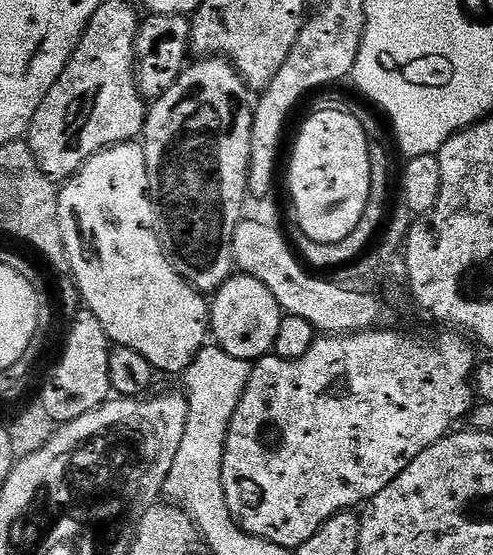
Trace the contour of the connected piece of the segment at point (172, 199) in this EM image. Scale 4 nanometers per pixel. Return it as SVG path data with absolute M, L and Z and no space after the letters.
M216 55L206 56L204 59L194 60L192 64L182 73L180 79L175 82L169 89L167 101L173 104L173 114L170 115L169 121L177 125L169 133L169 142L165 145L165 162L161 165L161 201L159 197L159 236L165 252L168 253L170 261L177 269L177 274L186 283L193 286L198 293L212 295L221 288L221 284L228 277L234 276L235 266L233 261L233 236L237 226L243 220L241 212L245 209L245 197L249 188L249 160L251 159L251 147L253 146L253 134L255 132L255 116L253 117L253 105L249 102L251 90L245 81L241 78L240 73L233 64L226 61L224 57Z

